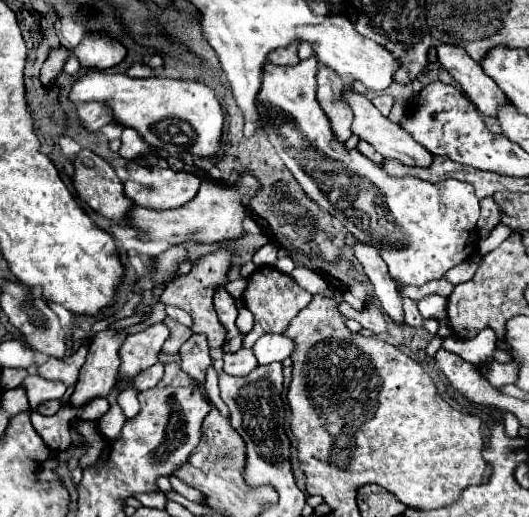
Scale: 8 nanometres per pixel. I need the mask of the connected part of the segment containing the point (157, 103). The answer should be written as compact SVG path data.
M91 70L81 76L71 92L71 102L101 102L113 116L113 122L123 128L133 128L147 144L157 146L157 136L151 132L151 126L165 118L179 118L195 130L195 138L189 144L189 150L201 156L215 156L221 150L221 128L223 128L223 108L215 92L193 80L171 80L165 76L157 78L129 78L125 74L111 74Z

